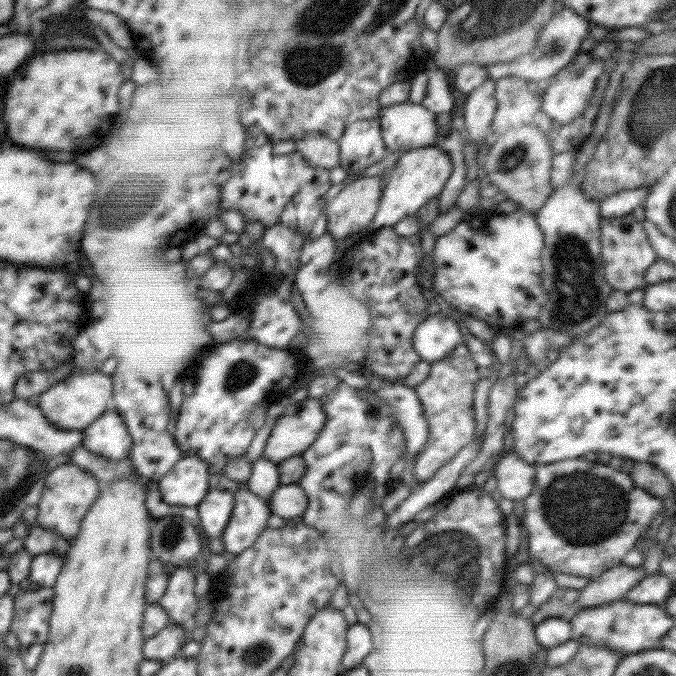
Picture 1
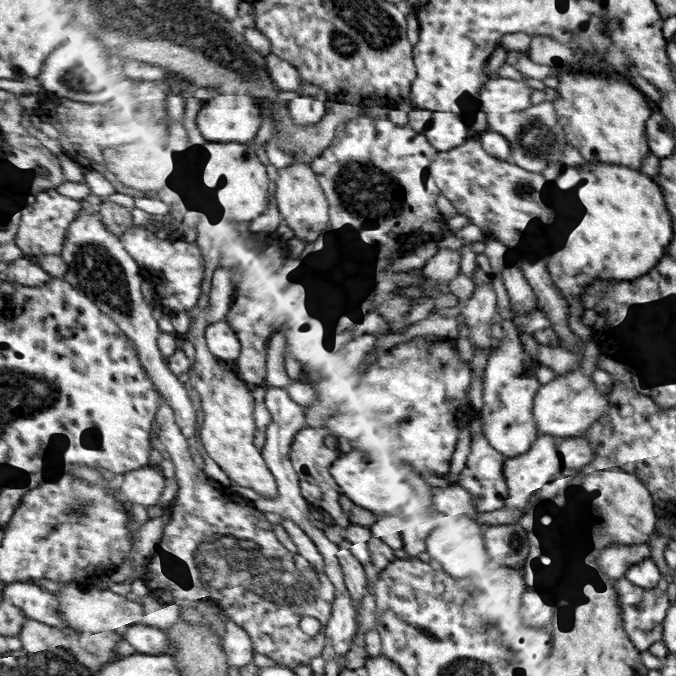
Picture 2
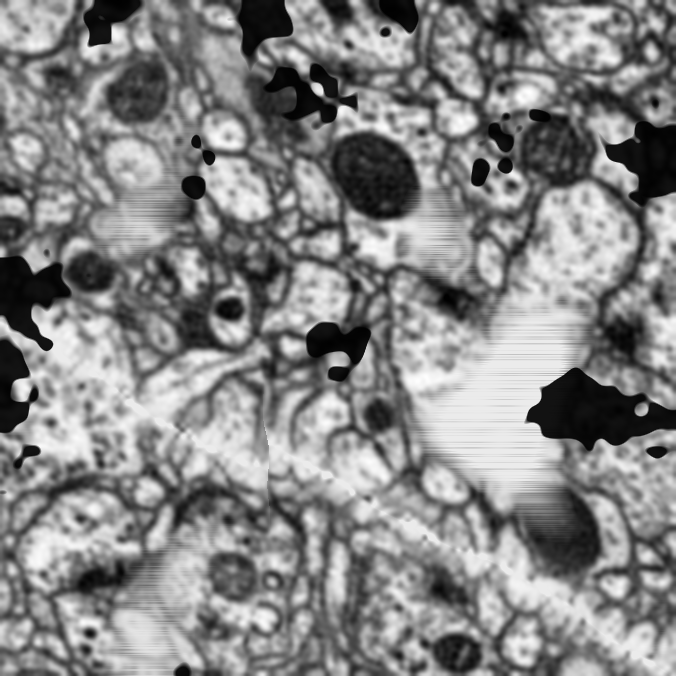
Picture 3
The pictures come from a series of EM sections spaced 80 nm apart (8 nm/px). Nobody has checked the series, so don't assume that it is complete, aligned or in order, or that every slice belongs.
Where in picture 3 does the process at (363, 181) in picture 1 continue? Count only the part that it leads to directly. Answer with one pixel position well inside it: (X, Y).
(320, 200)

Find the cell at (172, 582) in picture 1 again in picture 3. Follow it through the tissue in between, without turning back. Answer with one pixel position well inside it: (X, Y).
(494, 616)

